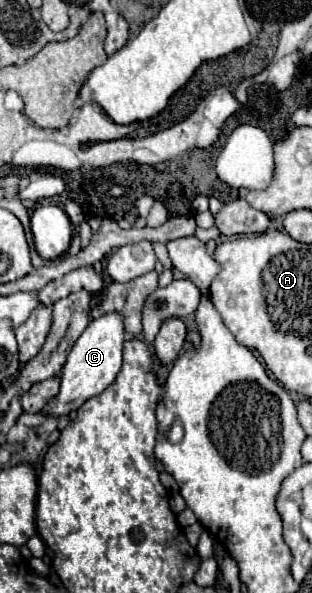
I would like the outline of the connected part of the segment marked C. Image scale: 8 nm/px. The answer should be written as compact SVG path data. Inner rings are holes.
M105 313L93 319L79 337L79 341L75 343L75 347L71 349L61 373L61 391L55 399L47 403L45 411L51 417L63 417L69 415L73 409L79 409L87 399L105 391L121 371L123 343L125 343L125 323L121 313Z

